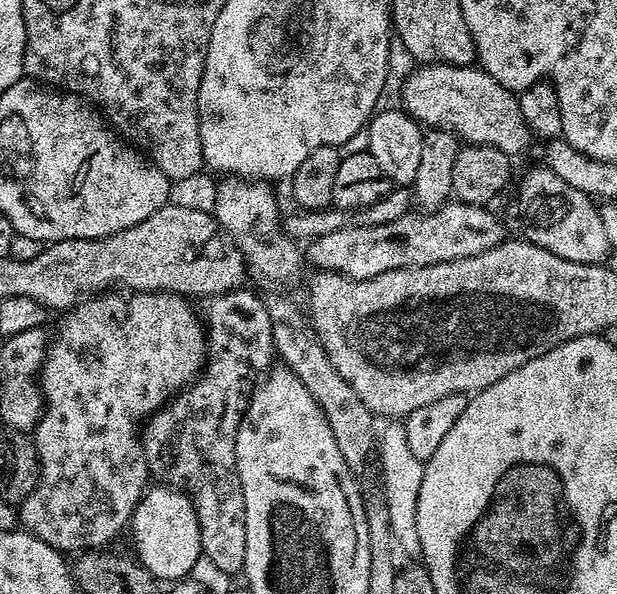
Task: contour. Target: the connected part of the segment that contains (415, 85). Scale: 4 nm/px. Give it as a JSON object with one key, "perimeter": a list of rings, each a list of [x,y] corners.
{"perimeter":[[[425,64],[416,67],[404,83],[401,104],[408,116],[428,129],[446,129],[448,133],[454,133],[460,141],[493,146],[512,158],[518,157],[518,152],[525,151],[533,143],[529,126],[521,118],[516,93],[505,90],[505,86],[497,82],[497,78],[478,66],[458,68],[448,64]]]}

